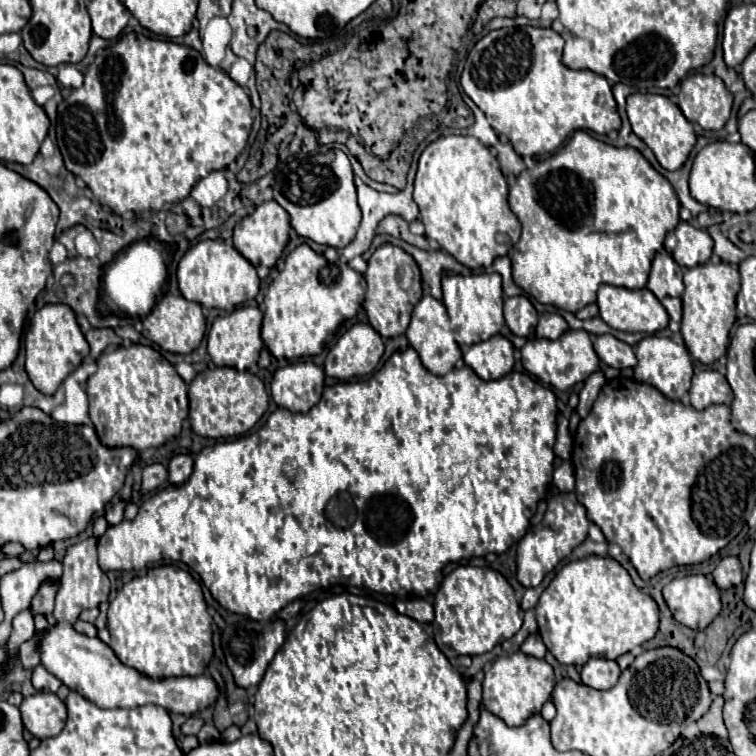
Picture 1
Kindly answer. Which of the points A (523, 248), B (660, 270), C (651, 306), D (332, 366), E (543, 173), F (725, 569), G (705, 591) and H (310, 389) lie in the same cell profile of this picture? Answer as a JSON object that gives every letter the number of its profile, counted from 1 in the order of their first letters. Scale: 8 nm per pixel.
{"A":1,"B":2,"C":3,"D":4,"E":1,"F":5,"G":6,"H":7}

